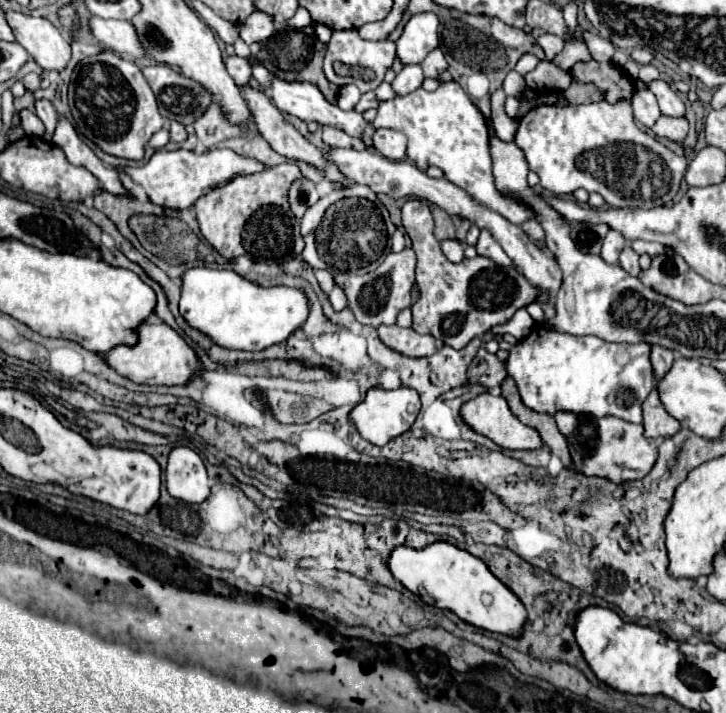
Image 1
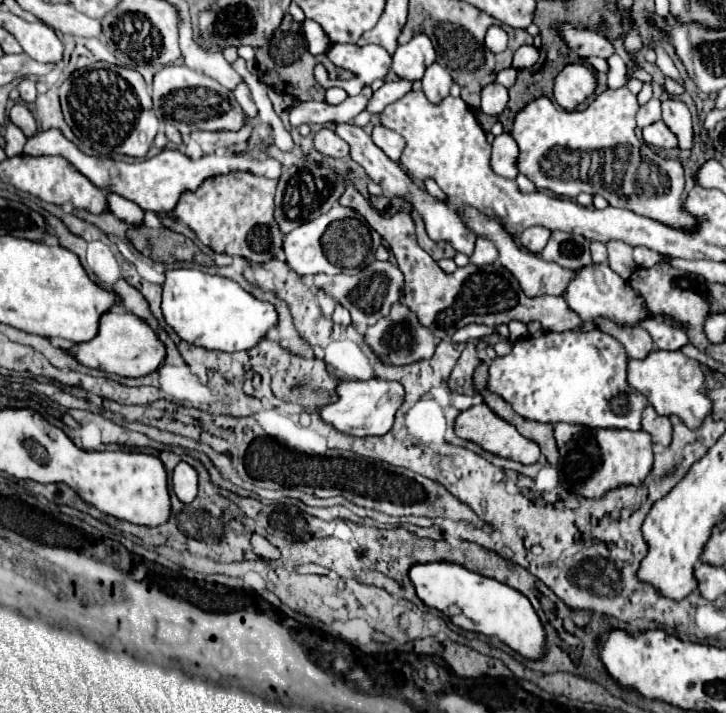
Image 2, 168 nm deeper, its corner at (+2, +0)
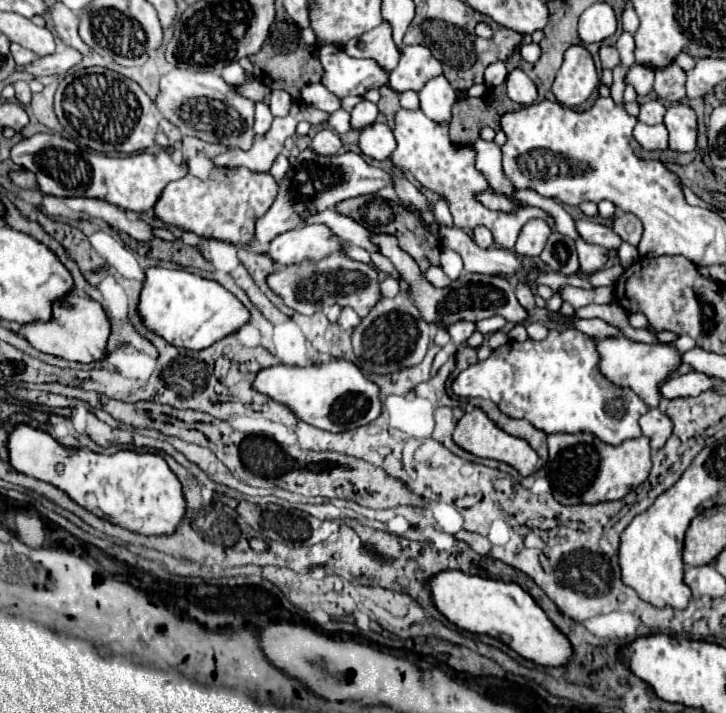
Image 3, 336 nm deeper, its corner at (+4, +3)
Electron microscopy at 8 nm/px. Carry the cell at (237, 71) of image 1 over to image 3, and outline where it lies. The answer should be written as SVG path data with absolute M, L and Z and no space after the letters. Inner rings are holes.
M257 102L257 108L255 108L255 134L265 136L271 128L271 122L273 122L273 116L269 112L269 106L263 104L263 102Z

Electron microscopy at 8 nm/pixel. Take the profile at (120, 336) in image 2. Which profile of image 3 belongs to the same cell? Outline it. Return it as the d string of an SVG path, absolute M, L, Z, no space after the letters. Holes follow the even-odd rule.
M69 292L61 300L53 302L53 314L47 322L43 320L33 320L27 324L21 324L15 328L15 332L25 338L33 348L45 354L53 354L65 360L75 360L75 362L93 362L101 360L105 356L105 342L109 338L109 320L101 308L99 302L85 294L73 294Z

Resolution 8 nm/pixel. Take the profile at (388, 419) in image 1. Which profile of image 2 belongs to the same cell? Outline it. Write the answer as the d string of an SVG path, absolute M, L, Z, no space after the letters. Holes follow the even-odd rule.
M371 379L371 381L341 381L337 385L337 401L323 407L319 411L321 419L331 423L335 429L347 435L355 437L367 437L367 435L385 435L391 431L395 413L403 405L405 389L401 383L385 381L385 379Z

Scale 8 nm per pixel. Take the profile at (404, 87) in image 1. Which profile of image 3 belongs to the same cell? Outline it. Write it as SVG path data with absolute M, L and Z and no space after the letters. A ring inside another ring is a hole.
M363 100L361 104L357 104L351 112L351 128L353 130L363 130L367 126L371 126L379 116L377 104L371 104L367 100Z

